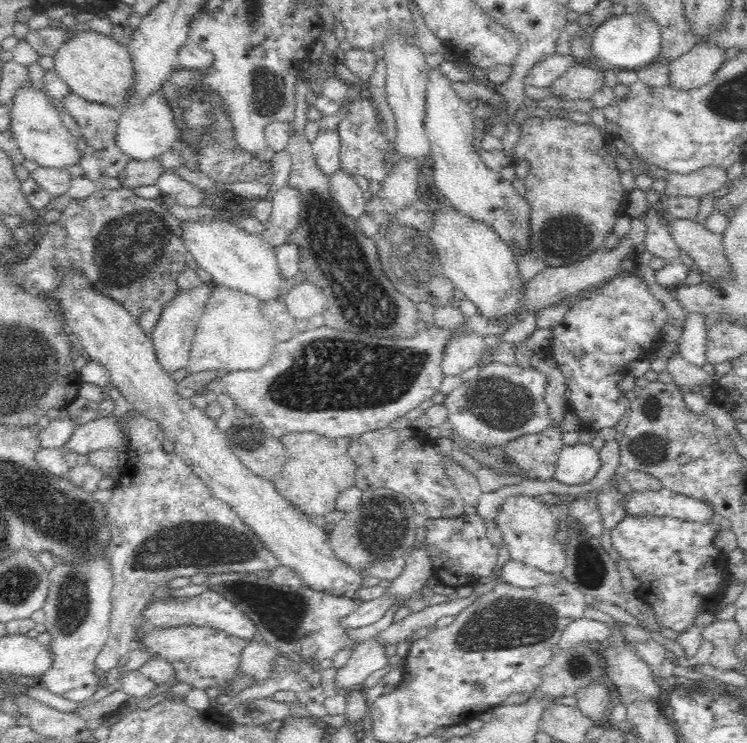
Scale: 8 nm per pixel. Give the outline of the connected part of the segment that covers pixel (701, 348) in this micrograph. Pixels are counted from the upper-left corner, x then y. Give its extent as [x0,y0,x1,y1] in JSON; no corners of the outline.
[679,312,708,368]

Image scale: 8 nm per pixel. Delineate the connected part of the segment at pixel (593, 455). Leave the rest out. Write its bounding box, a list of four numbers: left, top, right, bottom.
[554,445,601,486]

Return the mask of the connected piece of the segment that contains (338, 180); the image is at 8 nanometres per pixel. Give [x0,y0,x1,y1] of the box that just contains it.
[329,170,365,219]

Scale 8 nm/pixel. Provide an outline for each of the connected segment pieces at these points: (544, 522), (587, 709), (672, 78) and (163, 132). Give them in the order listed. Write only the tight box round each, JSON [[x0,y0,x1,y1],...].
[[495,495,566,575],[576,684,610,725],[668,42,725,91],[116,91,180,160]]

